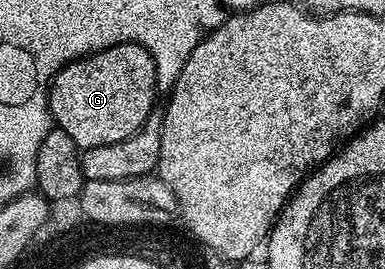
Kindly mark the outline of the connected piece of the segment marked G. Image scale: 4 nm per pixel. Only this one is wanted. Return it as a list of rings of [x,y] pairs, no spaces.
[[[120,43],[111,49],[103,49],[96,51],[94,55],[86,55],[83,59],[75,59],[66,67],[61,68],[53,77],[52,83],[49,84],[49,112],[53,114],[53,122],[55,127],[67,133],[71,137],[75,146],[79,149],[87,147],[98,147],[99,145],[115,145],[119,141],[123,141],[127,137],[131,137],[136,133],[147,117],[155,110],[153,98],[158,98],[159,92],[157,90],[157,62],[151,57],[151,53],[147,49],[143,49],[143,45],[138,43]]]

